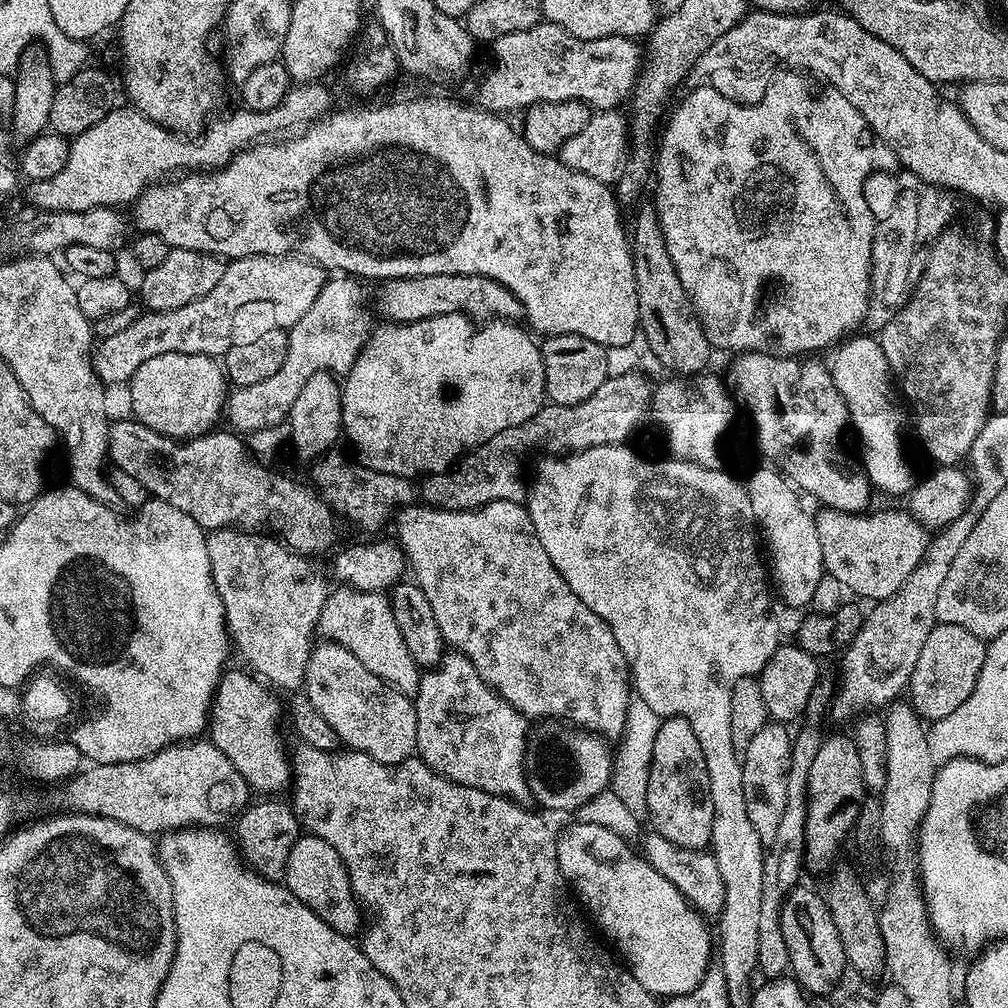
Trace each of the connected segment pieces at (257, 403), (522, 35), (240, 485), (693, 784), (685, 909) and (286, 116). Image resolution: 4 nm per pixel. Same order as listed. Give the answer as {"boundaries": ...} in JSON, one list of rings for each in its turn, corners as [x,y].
{"boundaries":[[[[318,294],[314,298],[314,306],[298,318],[298,322],[288,332],[288,353],[286,362],[282,362],[282,370],[270,374],[266,382],[258,382],[254,386],[236,388],[226,400],[226,420],[233,429],[240,434],[251,434],[263,428],[283,425],[288,418],[290,406],[294,406],[294,400],[302,391],[302,386],[315,372],[327,372],[331,370],[336,374],[346,374],[352,369],[348,360],[356,360],[360,352],[328,352],[324,348],[324,295]]],[[[539,22],[532,28],[506,34],[494,43],[496,65],[480,80],[476,96],[485,112],[509,114],[532,103],[580,100],[593,110],[616,110],[632,95],[642,67],[637,41],[627,36],[583,40],[557,24]]],[[[135,419],[120,420],[111,425],[108,429],[108,460],[113,465],[122,470],[126,470],[126,474],[131,474],[134,478],[138,478],[138,482],[142,482],[142,486],[146,486],[149,497],[161,500],[162,502],[170,502],[170,506],[178,506],[178,510],[182,510],[182,514],[190,514],[190,518],[194,518],[194,522],[198,522],[205,530],[215,530],[217,528],[227,528],[235,526],[241,530],[260,530],[264,523],[273,524],[274,527],[280,528],[283,543],[287,545],[293,552],[301,554],[313,554],[312,552],[324,552],[336,540],[336,523],[337,517],[334,515],[332,508],[311,487],[303,488],[300,484],[295,484],[292,480],[276,481],[270,473],[267,472],[265,465],[257,459],[252,452],[249,451],[249,445],[235,431],[220,432],[221,430],[213,430],[203,436],[189,438],[183,442],[177,442],[171,436],[159,436],[154,430],[150,430],[146,425],[137,422]]],[[[670,716],[660,721],[658,738],[654,738],[654,758],[650,766],[650,782],[648,783],[648,814],[652,820],[655,835],[666,838],[682,848],[695,852],[707,849],[712,842],[712,823],[714,822],[714,806],[710,798],[710,778],[706,774],[706,758],[702,758],[702,745],[694,735],[690,722],[681,716]]],[[[579,820],[573,823],[564,832],[560,832],[557,837],[556,853],[559,858],[560,872],[563,874],[565,881],[578,892],[577,897],[581,905],[592,914],[591,919],[597,922],[599,928],[606,934],[607,938],[618,948],[617,953],[623,958],[625,965],[633,978],[638,981],[639,985],[646,989],[647,992],[658,998],[671,998],[673,996],[682,996],[692,992],[700,984],[710,966],[710,950],[714,948],[714,944],[710,942],[710,934],[705,923],[707,921],[703,915],[688,903],[684,895],[674,886],[672,882],[667,882],[662,874],[658,874],[652,866],[648,864],[637,851],[632,852],[631,848],[619,837],[621,836],[615,829],[602,826],[596,826],[593,823],[582,823]]],[[[313,82],[293,87],[281,104],[269,112],[239,110],[221,120],[213,119],[207,125],[208,133],[201,138],[200,144],[155,124],[131,106],[118,106],[106,114],[102,122],[90,126],[90,130],[71,141],[70,158],[66,158],[66,166],[62,166],[59,174],[54,174],[54,178],[49,180],[31,181],[27,185],[28,200],[33,209],[41,212],[90,211],[95,208],[115,209],[120,204],[131,205],[145,188],[181,170],[222,168],[232,161],[236,153],[251,148],[253,144],[303,129],[331,113],[334,108],[332,96],[322,85]]]]}

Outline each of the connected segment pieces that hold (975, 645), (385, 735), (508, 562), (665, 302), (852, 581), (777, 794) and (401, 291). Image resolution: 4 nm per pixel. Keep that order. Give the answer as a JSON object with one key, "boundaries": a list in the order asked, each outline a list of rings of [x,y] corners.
{"boundaries":[[[[937,623],[922,648],[906,689],[907,695],[912,695],[912,709],[920,715],[921,720],[931,722],[946,718],[946,714],[954,714],[954,710],[958,710],[958,706],[970,698],[984,665],[985,647],[985,641],[970,634],[970,630],[962,630],[962,626]]],[[[320,642],[313,647],[312,652],[308,655],[308,665],[306,666],[306,674],[304,675],[303,695],[310,698],[310,702],[314,702],[316,709],[322,714],[322,718],[326,718],[326,722],[330,722],[330,730],[334,730],[334,734],[338,734],[341,745],[347,746],[353,752],[364,752],[370,758],[374,758],[383,764],[401,764],[403,760],[413,759],[416,752],[416,705],[409,697],[403,696],[396,688],[391,688],[382,678],[378,678],[374,674],[370,674],[370,670],[366,670],[366,666],[362,666],[362,662],[358,662],[358,658],[354,658],[354,654],[350,650],[346,650],[340,644],[331,642]]],[[[499,500],[490,502],[481,508],[459,512],[458,510],[433,508],[423,502],[415,502],[395,513],[395,524],[395,539],[404,552],[407,567],[416,575],[413,576],[415,584],[420,587],[422,594],[426,594],[426,599],[434,609],[434,618],[438,621],[438,630],[442,630],[445,645],[451,646],[466,658],[470,658],[470,662],[474,662],[474,670],[478,670],[481,678],[522,715],[536,722],[550,719],[563,720],[578,728],[583,728],[585,732],[595,732],[605,741],[619,741],[620,737],[624,735],[628,704],[634,699],[634,685],[630,679],[626,658],[608,623],[602,618],[598,618],[598,614],[594,614],[594,610],[590,610],[590,606],[586,606],[586,602],[582,602],[582,598],[578,598],[578,594],[574,594],[574,590],[570,590],[570,586],[566,586],[566,578],[562,578],[562,574],[558,574],[554,562],[550,562],[550,554],[546,554],[546,546],[542,546],[542,542],[534,530],[534,522],[524,504]]],[[[655,207],[640,208],[636,212],[636,225],[630,228],[632,265],[638,286],[640,310],[639,331],[648,339],[648,348],[669,368],[669,373],[688,378],[705,371],[708,355],[714,352],[709,344],[700,316],[678,278],[678,270],[670,258],[666,238],[660,229]]],[[[821,507],[814,519],[818,530],[818,542],[822,546],[822,562],[825,573],[838,578],[841,589],[853,592],[856,596],[865,596],[869,602],[887,600],[906,582],[914,568],[923,560],[930,541],[929,529],[920,525],[907,510],[901,512],[876,512],[857,514],[839,512],[833,508]]],[[[770,722],[754,734],[750,746],[742,758],[742,790],[746,794],[746,814],[750,814],[750,826],[766,846],[777,837],[782,814],[785,813],[787,771],[790,770],[793,733],[787,732],[780,722]]],[[[451,270],[446,274],[430,274],[429,276],[403,276],[393,280],[377,283],[376,306],[383,318],[388,322],[412,324],[415,320],[425,320],[431,316],[463,312],[477,322],[491,322],[495,319],[509,322],[519,321],[526,309],[506,286],[494,282],[490,278],[471,276],[470,274],[454,274]]]]}

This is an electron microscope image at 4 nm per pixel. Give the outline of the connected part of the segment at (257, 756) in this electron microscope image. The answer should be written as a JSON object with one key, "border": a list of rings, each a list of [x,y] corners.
{"border":[[[243,667],[225,671],[221,675],[216,692],[212,696],[212,711],[206,729],[212,744],[234,762],[234,770],[242,774],[242,778],[249,786],[249,789],[256,794],[280,794],[280,791],[287,789],[290,784],[290,756],[284,753],[284,744],[280,741],[280,720],[282,716],[282,704],[276,701],[276,696],[260,680],[255,680],[251,671]]]}

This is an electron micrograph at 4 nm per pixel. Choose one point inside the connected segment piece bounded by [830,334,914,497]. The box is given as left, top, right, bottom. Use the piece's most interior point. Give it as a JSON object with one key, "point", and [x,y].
{"point":[860,370]}

